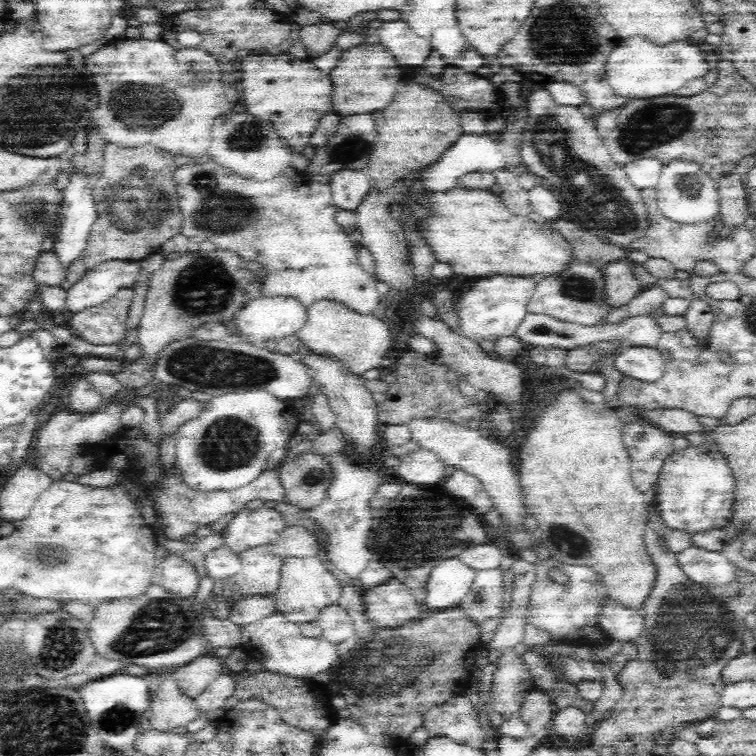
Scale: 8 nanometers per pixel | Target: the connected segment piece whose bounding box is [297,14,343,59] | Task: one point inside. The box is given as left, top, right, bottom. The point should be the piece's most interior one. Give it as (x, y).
(317, 38)

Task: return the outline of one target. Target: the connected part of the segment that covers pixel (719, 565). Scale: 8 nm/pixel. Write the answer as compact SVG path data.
M690 545L686 550L676 553L676 556L684 572L698 584L728 584L740 571L724 551L704 550L702 547Z

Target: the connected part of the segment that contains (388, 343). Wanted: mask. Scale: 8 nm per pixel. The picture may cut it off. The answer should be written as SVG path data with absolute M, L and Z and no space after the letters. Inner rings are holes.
M320 300L307 309L307 320L295 334L300 346L317 358L334 359L353 376L362 376L368 370L381 369L384 356L392 349L392 333L383 319L362 316L344 307L344 304Z

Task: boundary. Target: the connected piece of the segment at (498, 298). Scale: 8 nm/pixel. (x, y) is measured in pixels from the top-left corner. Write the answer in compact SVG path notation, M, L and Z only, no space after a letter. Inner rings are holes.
M492 276L478 280L474 288L462 290L462 294L458 292L456 310L461 322L460 334L473 341L496 341L502 336L512 336L527 314L526 306L536 286L535 277Z

